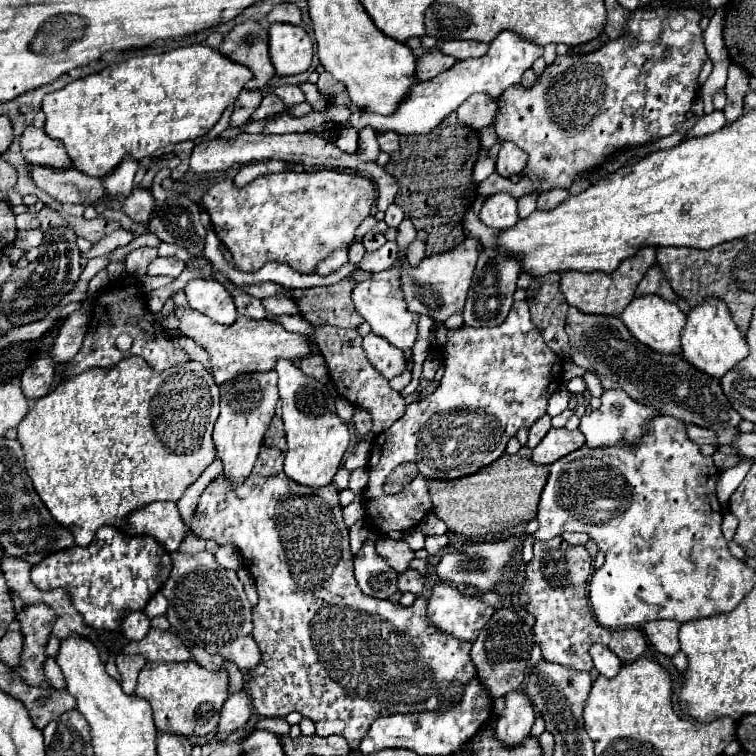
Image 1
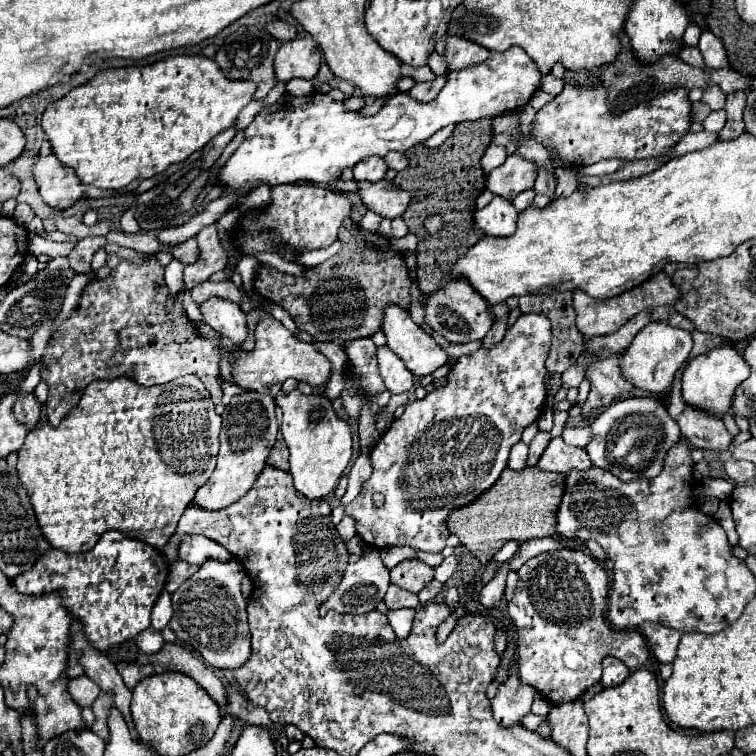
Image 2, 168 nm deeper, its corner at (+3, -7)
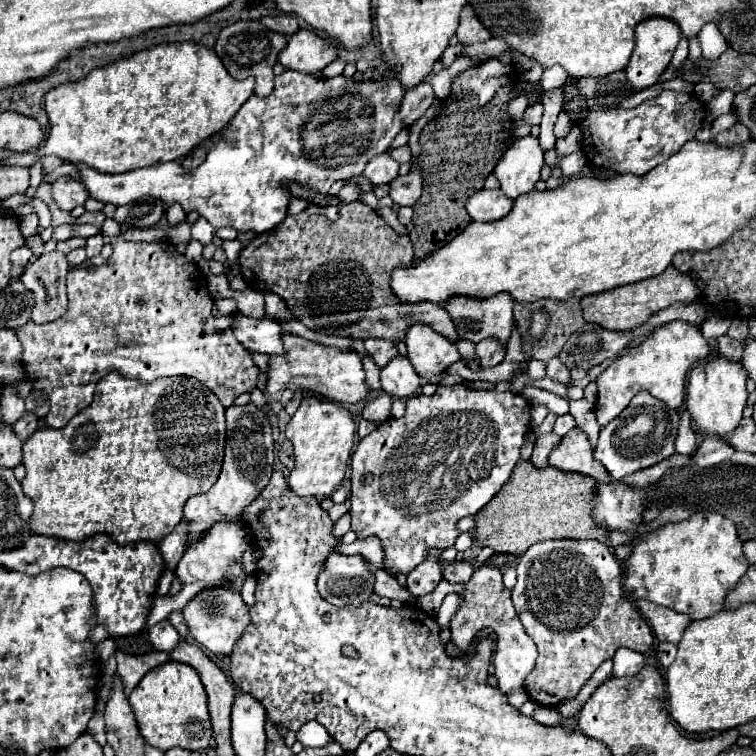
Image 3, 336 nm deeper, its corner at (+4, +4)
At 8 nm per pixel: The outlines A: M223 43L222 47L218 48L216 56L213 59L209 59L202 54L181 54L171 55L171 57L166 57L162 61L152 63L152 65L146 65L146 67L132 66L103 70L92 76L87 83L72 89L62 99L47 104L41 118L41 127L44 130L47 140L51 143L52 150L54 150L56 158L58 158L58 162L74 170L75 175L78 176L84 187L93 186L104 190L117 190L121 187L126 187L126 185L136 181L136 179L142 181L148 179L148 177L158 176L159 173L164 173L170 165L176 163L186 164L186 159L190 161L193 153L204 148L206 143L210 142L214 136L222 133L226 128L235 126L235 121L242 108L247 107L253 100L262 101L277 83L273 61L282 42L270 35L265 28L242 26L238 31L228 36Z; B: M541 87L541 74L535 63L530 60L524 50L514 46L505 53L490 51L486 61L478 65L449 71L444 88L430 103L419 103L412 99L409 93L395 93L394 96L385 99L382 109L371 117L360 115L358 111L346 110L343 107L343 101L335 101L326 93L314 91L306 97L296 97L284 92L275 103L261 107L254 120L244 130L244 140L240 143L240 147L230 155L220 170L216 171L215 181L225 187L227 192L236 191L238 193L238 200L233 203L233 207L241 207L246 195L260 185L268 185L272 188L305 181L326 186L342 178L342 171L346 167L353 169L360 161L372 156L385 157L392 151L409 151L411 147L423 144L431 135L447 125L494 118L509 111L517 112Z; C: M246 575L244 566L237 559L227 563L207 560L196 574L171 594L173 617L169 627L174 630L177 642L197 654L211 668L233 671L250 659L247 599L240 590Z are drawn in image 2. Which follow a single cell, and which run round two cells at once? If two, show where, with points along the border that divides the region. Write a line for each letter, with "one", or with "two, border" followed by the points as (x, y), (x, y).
A: two, border (212, 60), (228, 78), (232, 80), (250, 80), (256, 86), (252, 96), (253, 99)
B: one
C: one

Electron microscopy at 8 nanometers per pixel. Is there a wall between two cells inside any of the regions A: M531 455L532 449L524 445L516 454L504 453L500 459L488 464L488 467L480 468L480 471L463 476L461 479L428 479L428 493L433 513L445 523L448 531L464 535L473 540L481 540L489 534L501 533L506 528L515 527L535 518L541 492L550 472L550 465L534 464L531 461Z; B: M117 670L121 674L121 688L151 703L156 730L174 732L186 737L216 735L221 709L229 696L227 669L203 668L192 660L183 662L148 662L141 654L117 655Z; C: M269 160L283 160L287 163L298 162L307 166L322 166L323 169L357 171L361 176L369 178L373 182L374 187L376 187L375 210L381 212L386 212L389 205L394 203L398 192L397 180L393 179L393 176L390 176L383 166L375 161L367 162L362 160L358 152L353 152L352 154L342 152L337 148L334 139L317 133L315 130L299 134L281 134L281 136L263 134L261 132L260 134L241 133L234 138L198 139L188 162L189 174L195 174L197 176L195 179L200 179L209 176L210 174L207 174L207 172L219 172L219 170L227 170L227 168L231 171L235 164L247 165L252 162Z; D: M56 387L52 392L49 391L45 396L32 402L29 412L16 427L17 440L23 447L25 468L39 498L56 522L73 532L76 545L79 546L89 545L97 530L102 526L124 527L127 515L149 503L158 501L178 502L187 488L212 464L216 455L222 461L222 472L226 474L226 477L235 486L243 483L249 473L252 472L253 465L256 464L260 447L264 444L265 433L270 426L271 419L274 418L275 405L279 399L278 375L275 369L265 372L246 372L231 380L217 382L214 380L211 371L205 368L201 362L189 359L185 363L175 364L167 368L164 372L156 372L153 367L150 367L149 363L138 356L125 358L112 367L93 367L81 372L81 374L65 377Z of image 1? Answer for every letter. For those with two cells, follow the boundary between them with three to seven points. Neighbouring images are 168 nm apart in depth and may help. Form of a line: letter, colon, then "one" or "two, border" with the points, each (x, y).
A: one
B: two, border (147, 661), (137, 674), (134, 692)
C: one
D: two, border (218, 382), (219, 412), (211, 432), (211, 439), (216, 454)

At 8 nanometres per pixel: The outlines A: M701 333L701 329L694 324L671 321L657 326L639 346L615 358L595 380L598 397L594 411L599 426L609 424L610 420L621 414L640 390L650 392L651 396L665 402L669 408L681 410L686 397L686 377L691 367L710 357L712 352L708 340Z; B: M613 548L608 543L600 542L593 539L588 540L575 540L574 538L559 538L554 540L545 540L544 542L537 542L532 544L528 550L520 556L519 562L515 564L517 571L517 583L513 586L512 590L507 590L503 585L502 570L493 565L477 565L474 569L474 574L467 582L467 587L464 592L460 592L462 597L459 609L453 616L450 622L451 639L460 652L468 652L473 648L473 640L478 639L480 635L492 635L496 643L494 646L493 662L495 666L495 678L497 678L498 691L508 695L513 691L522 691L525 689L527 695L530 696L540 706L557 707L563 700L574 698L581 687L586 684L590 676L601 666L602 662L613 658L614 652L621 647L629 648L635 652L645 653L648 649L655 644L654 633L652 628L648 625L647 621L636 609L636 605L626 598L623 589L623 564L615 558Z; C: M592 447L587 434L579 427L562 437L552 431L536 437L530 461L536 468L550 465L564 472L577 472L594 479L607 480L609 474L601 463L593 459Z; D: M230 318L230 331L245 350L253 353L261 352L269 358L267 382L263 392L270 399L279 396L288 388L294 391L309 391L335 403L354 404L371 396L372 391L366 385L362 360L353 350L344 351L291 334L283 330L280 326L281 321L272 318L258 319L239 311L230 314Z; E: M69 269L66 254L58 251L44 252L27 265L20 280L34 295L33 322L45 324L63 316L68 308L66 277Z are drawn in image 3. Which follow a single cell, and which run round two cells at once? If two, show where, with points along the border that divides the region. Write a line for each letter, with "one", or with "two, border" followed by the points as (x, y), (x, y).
A: one
B: two, border (510, 590), (510, 598), (518, 618), (537, 650), (534, 666), (524, 680), (524, 688)
C: two, border (561, 437), (548, 454), (547, 460), (549, 464)
D: two, border (283, 330), (280, 333), (283, 351), (267, 355)
E: one

